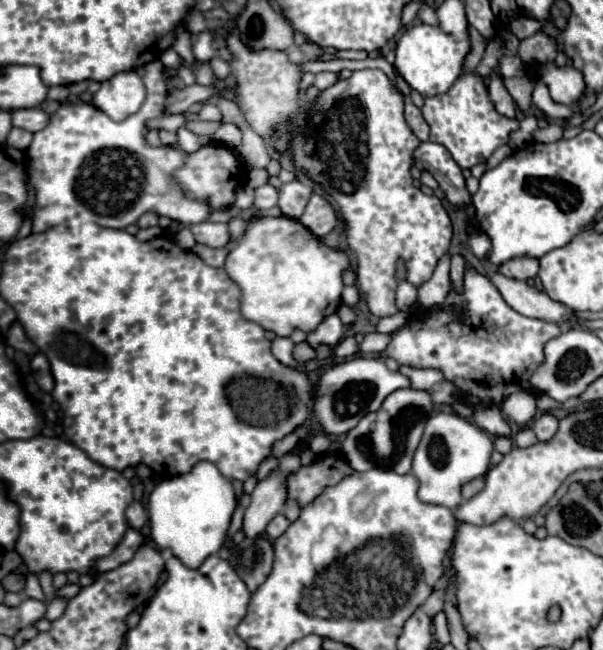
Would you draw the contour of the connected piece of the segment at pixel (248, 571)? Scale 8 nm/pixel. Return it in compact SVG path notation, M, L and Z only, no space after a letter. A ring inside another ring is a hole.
M256 536L256 538L244 538L230 552L228 562L242 578L242 582L248 586L248 590L254 592L270 574L272 558L274 550L270 540L266 540L266 536Z

